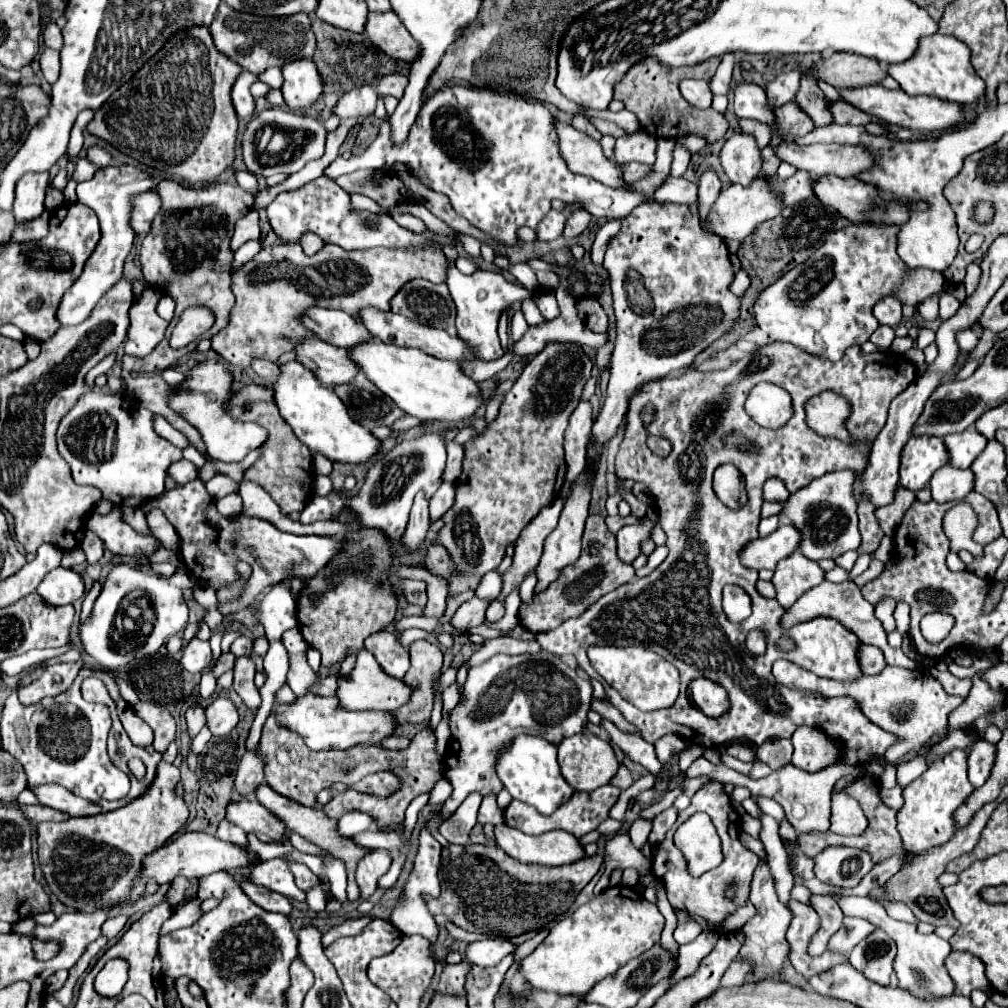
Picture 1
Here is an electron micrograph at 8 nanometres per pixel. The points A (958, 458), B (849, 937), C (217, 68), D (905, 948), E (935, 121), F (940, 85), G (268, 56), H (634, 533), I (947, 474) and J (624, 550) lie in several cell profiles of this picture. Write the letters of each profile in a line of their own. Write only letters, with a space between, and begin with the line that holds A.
A
B
C
D
E
F
G
H J
I

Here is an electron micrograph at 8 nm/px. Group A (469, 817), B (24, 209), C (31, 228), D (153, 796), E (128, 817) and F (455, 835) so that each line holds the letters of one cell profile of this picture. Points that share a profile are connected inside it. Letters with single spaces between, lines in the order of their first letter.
A F
B
C
D E

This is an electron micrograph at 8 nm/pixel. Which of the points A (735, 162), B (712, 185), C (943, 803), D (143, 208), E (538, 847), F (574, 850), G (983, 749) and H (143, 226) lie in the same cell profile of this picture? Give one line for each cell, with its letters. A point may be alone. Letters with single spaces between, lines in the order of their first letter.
A
B
C
D H
E F
G

